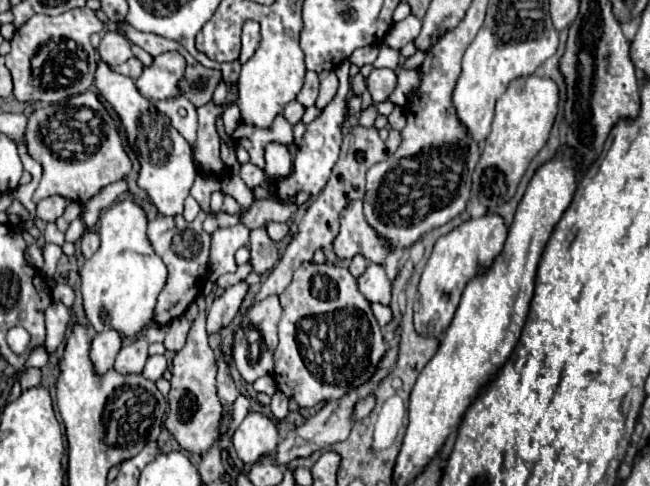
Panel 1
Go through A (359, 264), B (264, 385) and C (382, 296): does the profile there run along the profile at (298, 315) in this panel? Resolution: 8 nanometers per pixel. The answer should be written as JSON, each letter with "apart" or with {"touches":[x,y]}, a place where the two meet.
{"A":{"touches":[349,272]},"B":{"touches":[274,381]},"C":{"touches":[361,292]}}

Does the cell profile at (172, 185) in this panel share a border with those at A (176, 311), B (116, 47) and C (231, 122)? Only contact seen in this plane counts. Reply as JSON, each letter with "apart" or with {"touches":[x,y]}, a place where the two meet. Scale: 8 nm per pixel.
{"A":{"touches":[168,216]},"B":{"touches":[105,63]},"C":"apart"}

